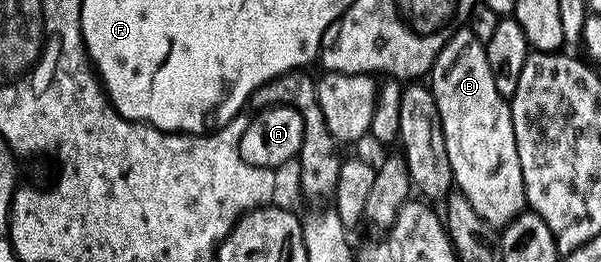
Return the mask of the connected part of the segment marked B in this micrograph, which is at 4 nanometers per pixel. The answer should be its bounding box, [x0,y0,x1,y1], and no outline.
[429,27,527,230]

